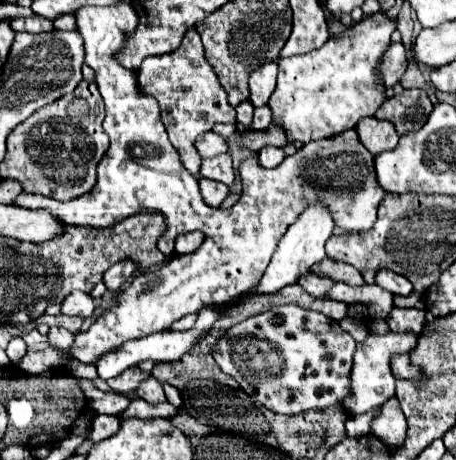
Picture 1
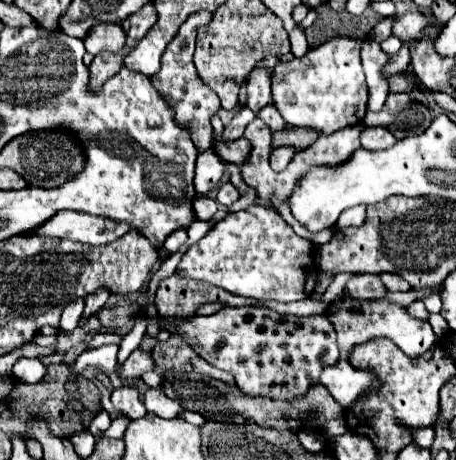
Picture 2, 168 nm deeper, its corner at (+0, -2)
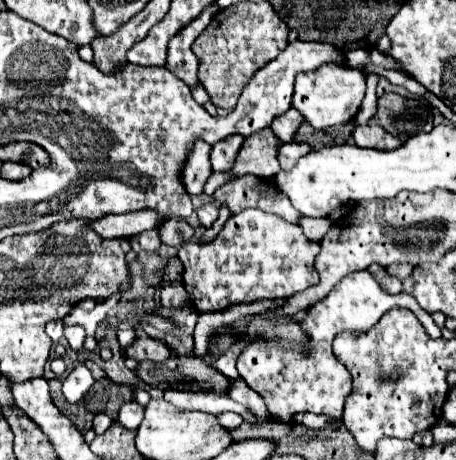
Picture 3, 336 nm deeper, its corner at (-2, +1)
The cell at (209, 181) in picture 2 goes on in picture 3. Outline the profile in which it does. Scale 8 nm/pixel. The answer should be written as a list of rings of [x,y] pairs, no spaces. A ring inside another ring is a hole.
[[[198,138],[190,150],[190,156],[186,158],[186,164],[182,166],[182,184],[188,194],[202,194],[202,188],[212,174],[210,148],[210,144]]]

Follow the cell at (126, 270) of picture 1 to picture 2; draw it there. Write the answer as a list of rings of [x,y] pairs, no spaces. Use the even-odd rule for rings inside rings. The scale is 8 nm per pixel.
[[[100,287],[100,289],[96,289],[92,295],[88,295],[88,297],[86,297],[84,317],[94,315],[94,313],[96,313],[100,307],[104,307],[104,305],[106,305],[106,301],[110,299],[110,295],[112,295],[112,291],[110,291],[108,287]]]

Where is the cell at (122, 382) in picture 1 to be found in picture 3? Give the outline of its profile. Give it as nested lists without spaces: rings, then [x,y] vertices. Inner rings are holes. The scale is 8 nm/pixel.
[[[136,328],[136,340],[126,348],[126,354],[128,358],[134,358],[138,362],[164,362],[166,358],[170,358],[170,346],[166,342],[150,338],[142,328]]]

